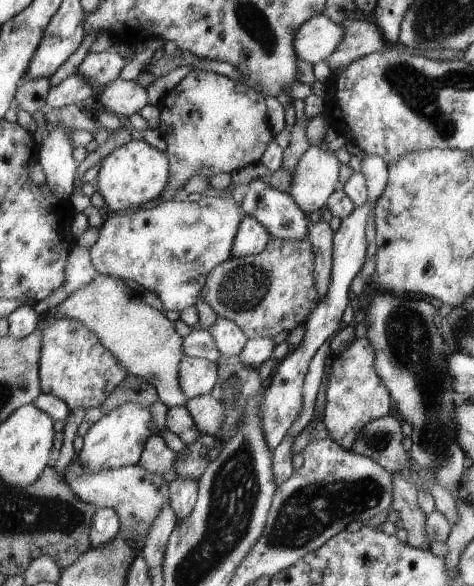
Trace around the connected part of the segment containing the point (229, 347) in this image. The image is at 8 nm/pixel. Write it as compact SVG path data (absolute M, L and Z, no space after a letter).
M218 318L207 330L222 356L238 356L247 345L247 334L232 320Z

